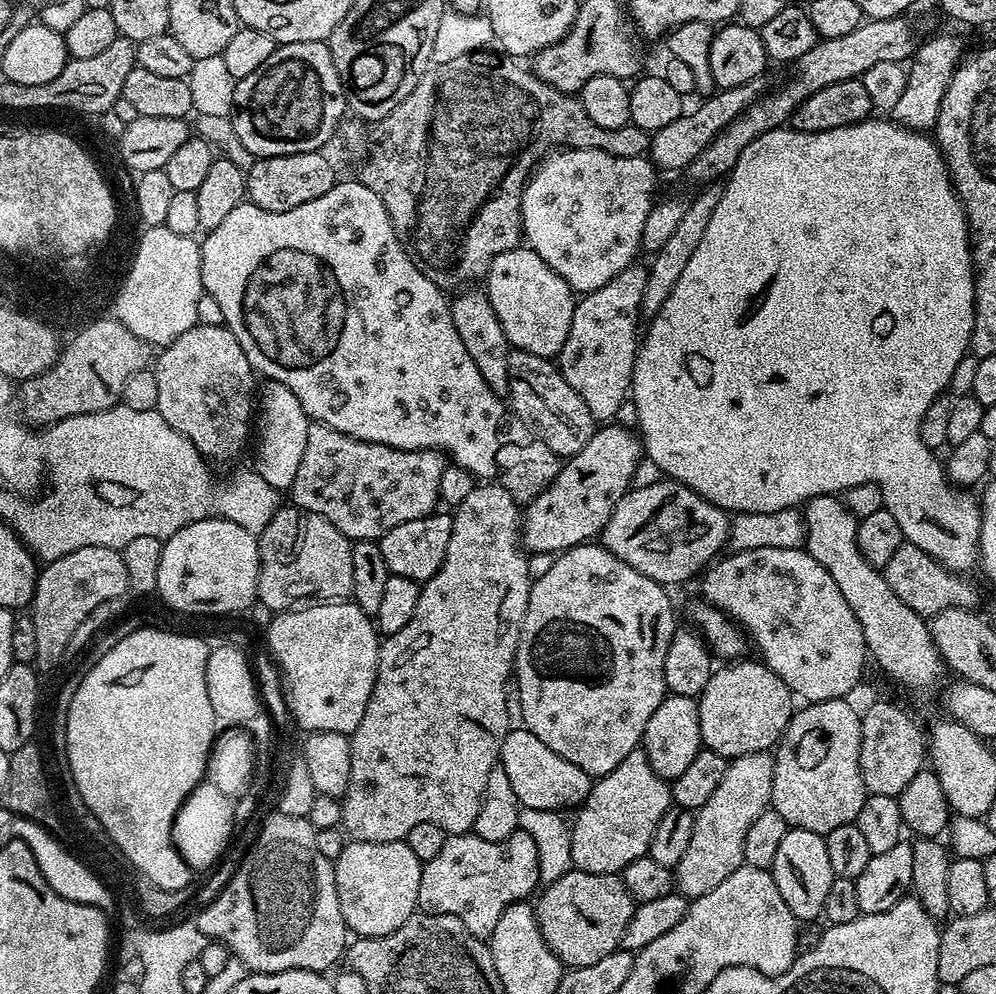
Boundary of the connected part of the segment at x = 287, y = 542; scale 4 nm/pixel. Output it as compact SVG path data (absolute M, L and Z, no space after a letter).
M282 506L258 533L260 573L256 595L275 614L305 602L344 602L354 586L353 541L340 533L326 518L310 510Z

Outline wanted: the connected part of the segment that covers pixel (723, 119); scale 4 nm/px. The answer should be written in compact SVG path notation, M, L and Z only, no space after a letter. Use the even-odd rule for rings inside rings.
M757 81L743 84L740 87L719 89L709 95L695 112L683 113L680 117L664 126L662 130L653 133L649 139L648 157L659 170L685 169L690 162L702 152L718 133L729 125L734 118L745 111L761 93L762 88Z

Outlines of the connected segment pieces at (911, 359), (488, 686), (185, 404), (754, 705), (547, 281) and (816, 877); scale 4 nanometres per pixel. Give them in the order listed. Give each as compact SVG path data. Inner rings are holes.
M891 118L876 119L859 120L857 124L838 126L829 132L799 132L797 128L785 126L775 128L758 138L754 138L754 142L750 142L750 146L746 146L746 150L742 150L738 162L723 181L724 193L722 198L718 198L718 206L714 206L714 215L706 226L706 234L702 234L702 242L698 242L698 247L695 248L690 262L686 262L685 268L682 269L682 275L679 276L674 290L670 290L670 298L666 298L666 302L662 302L662 310L658 310L658 314L647 321L648 333L645 336L643 333L636 349L630 404L636 407L636 420L640 423L638 432L642 437L642 448L647 459L649 456L652 459L653 466L658 471L665 472L670 479L677 480L677 482L664 480L640 488L636 486L629 489L629 492L615 506L610 522L601 532L600 540L604 547L610 549L622 562L632 566L640 574L650 577L652 581L657 581L665 586L673 586L672 584L684 582L696 573L699 575L717 557L718 553L716 552L722 546L724 548L729 541L731 525L729 515L726 516L720 508L725 508L726 511L730 512L729 514L743 512L771 514L774 511L786 510L787 508L799 509L807 504L809 500L819 496L845 494L852 487L862 486L863 484L876 484L880 488L881 496L884 499L883 507L887 508L890 514L894 514L894 518L898 522L907 543L918 546L918 550L930 554L938 563L945 564L952 572L968 574L971 573L972 567L977 567L980 558L980 506L977 497L972 497L968 493L971 491L953 484L951 480L946 478L945 465L937 458L935 451L928 448L926 442L922 442L922 434L920 433L922 414L926 414L930 402L934 402L934 398L938 398L949 387L951 375L957 369L958 362L961 362L962 358L969 355L970 352L972 331L974 330L974 314L976 313L976 277L972 275L972 246L968 243L968 219L964 213L964 207L960 205L960 200L956 196L956 189L952 187L952 178L948 175L948 167L935 139L923 131L912 131L911 128L905 128Z
M480 482L477 483L474 490L470 490L468 497L462 498L462 502L455 505L451 517L452 529L450 530L450 542L446 546L446 558L442 562L442 566L438 572L431 576L430 579L423 581L420 593L418 594L418 607L414 610L414 618L410 618L410 622L406 622L406 626L402 626L402 630L398 630L398 634L383 637L380 645L378 666L376 667L376 681L374 682L374 690L370 694L370 702L366 702L366 714L362 714L362 722L358 722L356 729L350 733L350 739L352 741L350 778L348 779L348 788L344 791L342 797L342 803L344 805L344 809L342 810L342 828L353 840L361 840L362 842L394 842L395 840L403 840L406 834L410 834L410 829L413 826L419 826L421 822L434 822L434 826L442 826L444 832L453 836L463 836L471 833L476 826L478 810L482 810L482 798L486 794L486 778L490 776L490 770L494 770L499 765L502 742L506 738L508 731L510 731L510 723L508 724L508 692L510 696L510 681L514 676L518 638L522 630L522 622L526 618L526 606L528 605L534 579L528 572L528 556L522 547L522 508L518 501L507 492L503 484L499 482Z
M197 322L193 328L186 330L186 334L182 334L182 338L174 338L174 342L163 345L161 352L164 353L154 360L158 380L155 411L209 461L234 459L243 450L244 443L250 440L250 425L254 420L254 389L258 384L252 363L246 358L246 350L238 346L238 338L234 338L232 331L224 324L206 326Z
M740 658L720 666L724 668L717 667L699 694L700 743L714 750L714 754L735 758L775 749L792 721L794 694L786 682L759 659L748 659Z
M521 246L498 254L486 277L486 293L493 304L502 330L513 349L539 356L555 357L570 334L572 312L576 309L577 297L560 275L530 247Z
M789 828L786 838L782 838L782 843L778 845L778 855L774 857L770 871L778 886L778 894L782 894L782 899L786 902L786 906L790 906L797 921L815 921L823 913L826 893L830 891L830 882L834 879L823 836L805 828Z

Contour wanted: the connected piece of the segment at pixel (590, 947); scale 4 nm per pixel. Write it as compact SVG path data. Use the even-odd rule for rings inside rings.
M573 870L562 874L543 891L539 893L540 901L534 904L538 930L565 969L594 966L620 948L636 904L619 875Z

